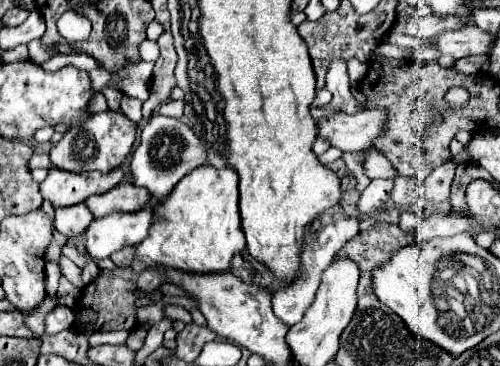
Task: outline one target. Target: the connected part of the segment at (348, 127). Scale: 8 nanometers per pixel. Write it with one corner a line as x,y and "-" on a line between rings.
362,110
362,114
346,116
332,114
322,118
318,124
318,138
330,142
330,146
342,152
358,152
372,146
372,140
380,136
386,126
386,112
382,110

